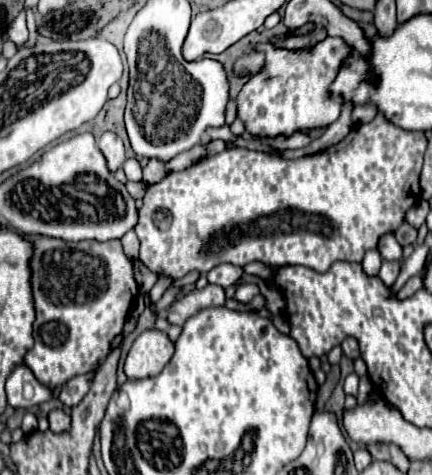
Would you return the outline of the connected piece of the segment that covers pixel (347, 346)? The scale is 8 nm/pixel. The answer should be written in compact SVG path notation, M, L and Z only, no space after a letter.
M348 337L348 339L344 339L340 347L342 347L342 351L344 351L344 355L346 355L348 359L358 359L358 357L360 357L358 343L356 343L356 339L354 339L354 337Z

